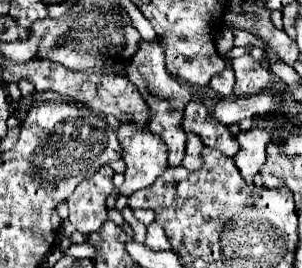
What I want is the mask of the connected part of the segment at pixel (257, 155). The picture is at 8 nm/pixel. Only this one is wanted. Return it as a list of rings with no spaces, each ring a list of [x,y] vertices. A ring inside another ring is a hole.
[[[264,117],[258,121],[256,127],[238,135],[242,151],[238,151],[238,155],[234,155],[232,161],[248,185],[266,161],[266,143],[272,139],[270,127],[282,127],[282,123],[278,123],[276,117]]]

